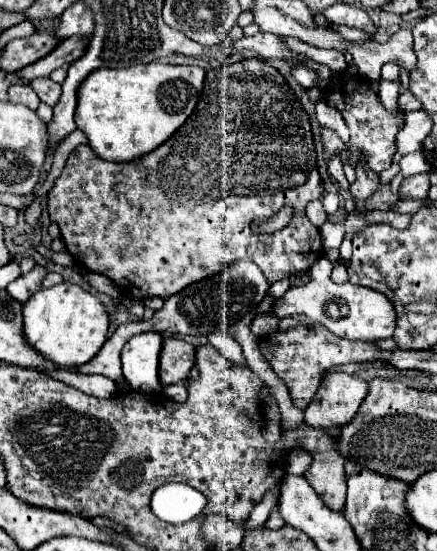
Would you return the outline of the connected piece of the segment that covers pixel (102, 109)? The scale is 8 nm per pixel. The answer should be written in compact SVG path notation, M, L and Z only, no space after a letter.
M134 65L126 69L96 69L88 75L86 83L78 87L78 105L76 105L76 125L88 137L88 145L106 161L132 161L144 153L160 147L194 111L206 69L192 65Z

